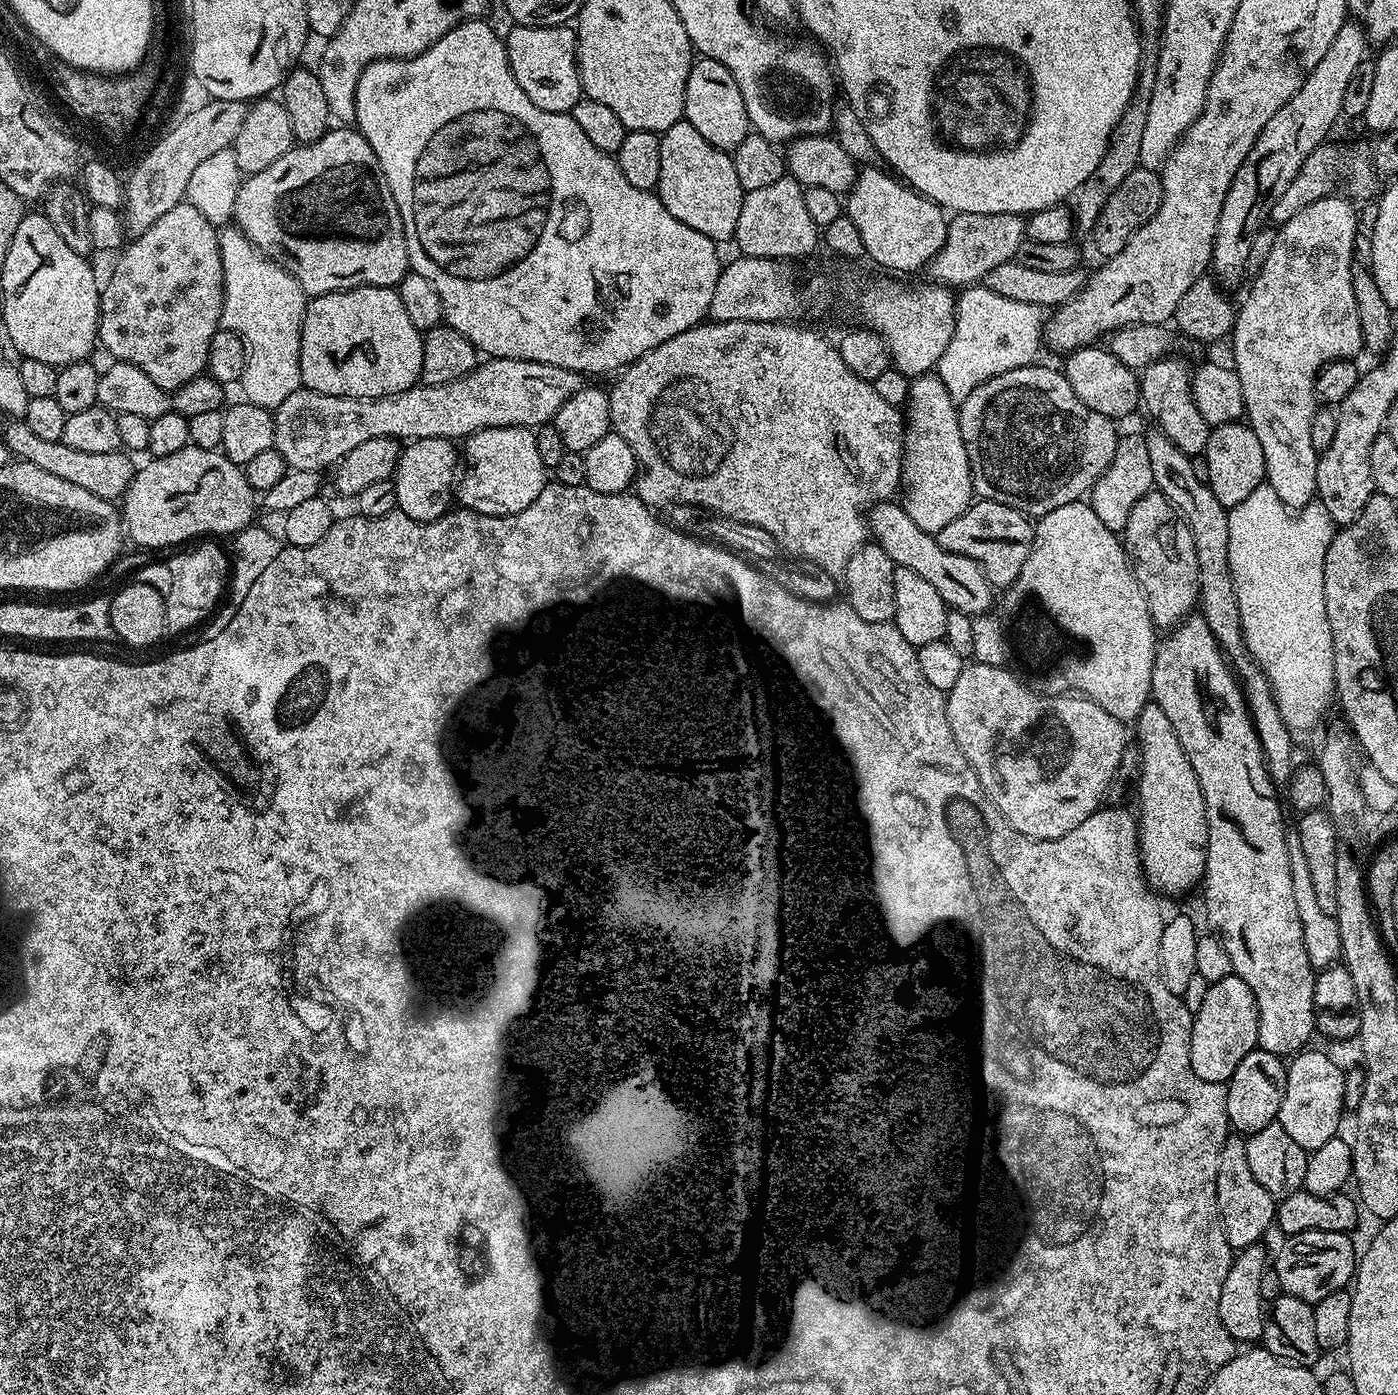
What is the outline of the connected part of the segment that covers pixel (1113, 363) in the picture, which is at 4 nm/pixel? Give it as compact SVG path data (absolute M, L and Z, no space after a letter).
M1104 346L1076 348L1063 357L1062 371L1070 382L1074 394L1082 398L1090 410L1098 410L1098 414L1108 417L1113 422L1120 422L1123 416L1131 414L1135 408L1141 407L1140 376L1126 362L1118 362L1114 354Z

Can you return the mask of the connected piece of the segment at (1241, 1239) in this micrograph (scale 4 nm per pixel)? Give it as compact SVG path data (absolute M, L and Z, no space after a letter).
M1230 1134L1225 1138L1216 1165L1218 1166L1216 1201L1220 1211L1220 1221L1230 1246L1234 1250L1239 1250L1263 1241L1268 1227L1270 1229L1273 1227L1278 1201L1258 1183L1258 1178L1254 1178L1254 1173L1250 1170L1250 1162L1246 1162L1246 1140L1243 1135Z

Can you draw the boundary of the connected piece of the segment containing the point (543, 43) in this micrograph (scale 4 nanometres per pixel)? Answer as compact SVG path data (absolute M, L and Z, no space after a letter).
M559 24L557 28L547 28L546 26L512 26L509 29L508 36L506 32L504 45L508 51L510 70L518 82L518 86L522 86L522 90L526 90L526 98L530 98L530 102L534 102L534 106L542 106L542 110L571 113L572 107L582 98L580 71L576 69L575 27L568 24Z

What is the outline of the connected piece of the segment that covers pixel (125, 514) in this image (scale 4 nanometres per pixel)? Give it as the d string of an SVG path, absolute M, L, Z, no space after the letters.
M191 446L178 450L178 454L166 454L147 461L149 464L137 467L136 477L130 482L122 498L122 519L127 535L136 544L144 548L168 548L171 544L180 544L183 540L195 541L209 537L231 537L240 533L253 523L252 515L258 508L257 493L252 491L250 482L244 477L243 467L235 464L223 451L202 450Z

